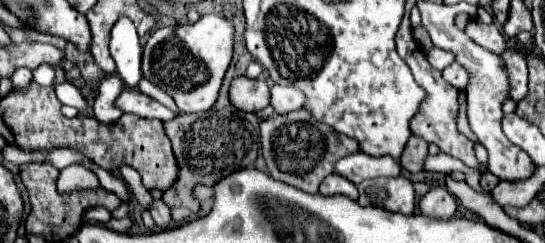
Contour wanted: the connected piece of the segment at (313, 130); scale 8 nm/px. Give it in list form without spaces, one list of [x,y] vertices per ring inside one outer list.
[[[304,108],[292,114],[272,116],[272,118],[262,120],[260,140],[262,140],[262,154],[266,158],[270,176],[274,180],[280,180],[284,184],[290,184],[310,194],[318,194],[318,186],[328,174],[334,172],[334,164],[340,158],[358,152],[356,140],[344,134],[338,134],[330,126],[314,120]]]

